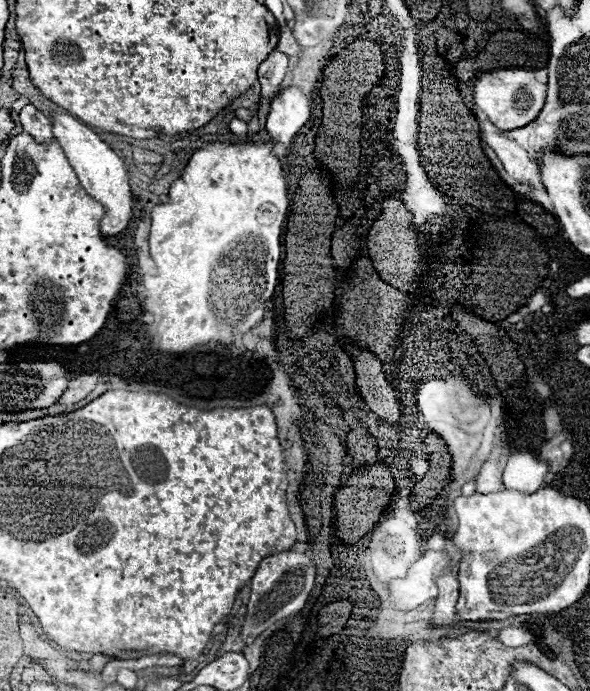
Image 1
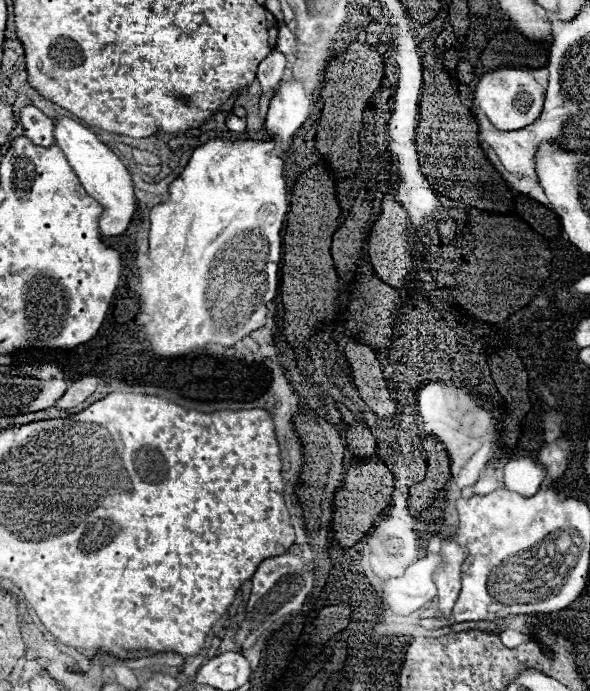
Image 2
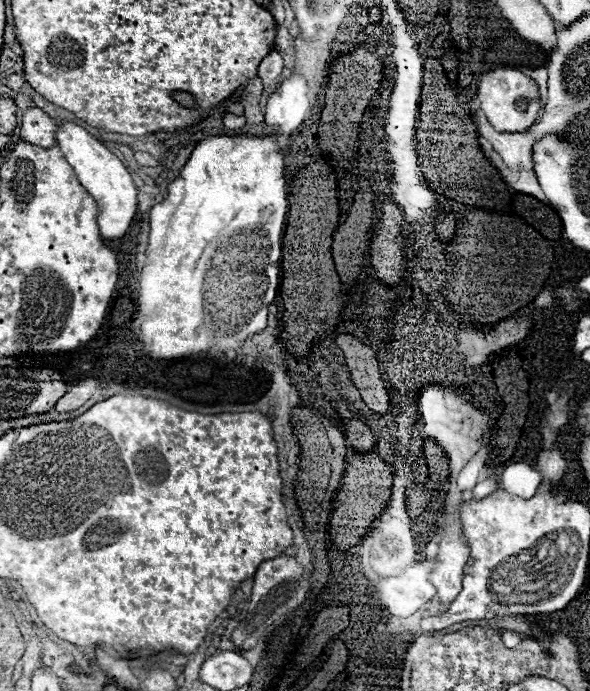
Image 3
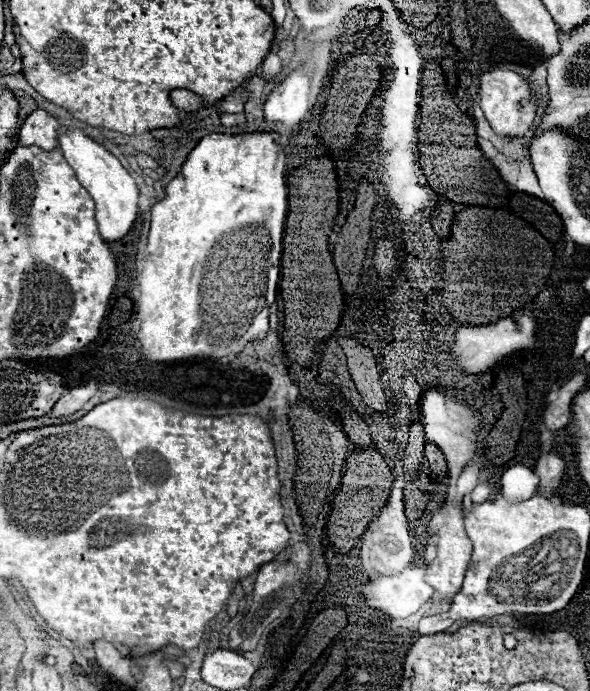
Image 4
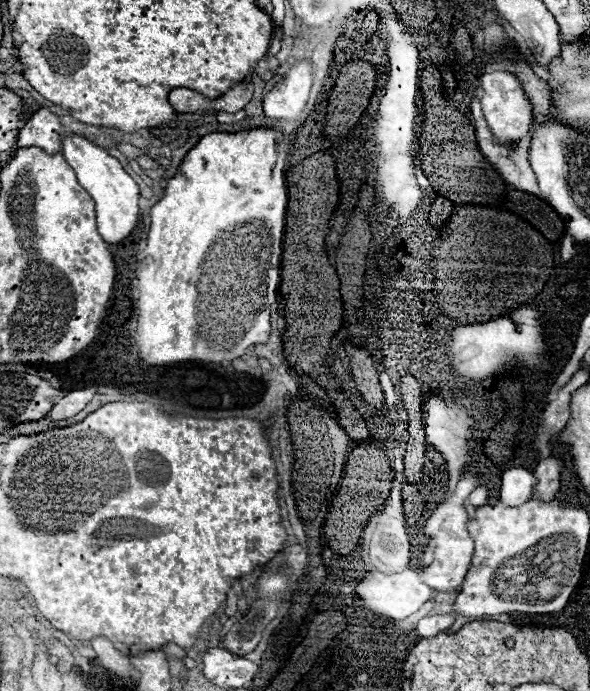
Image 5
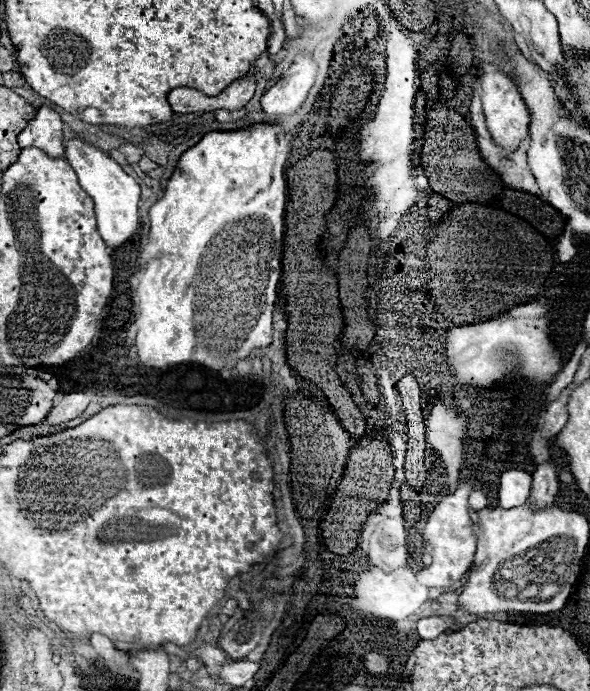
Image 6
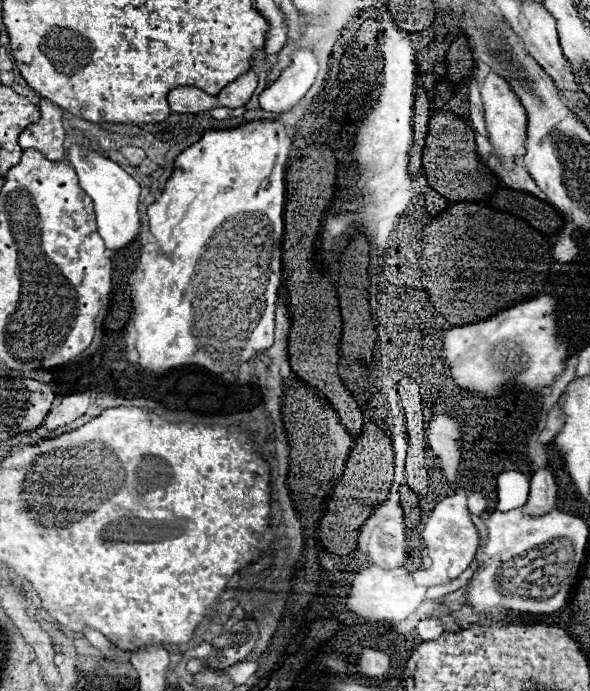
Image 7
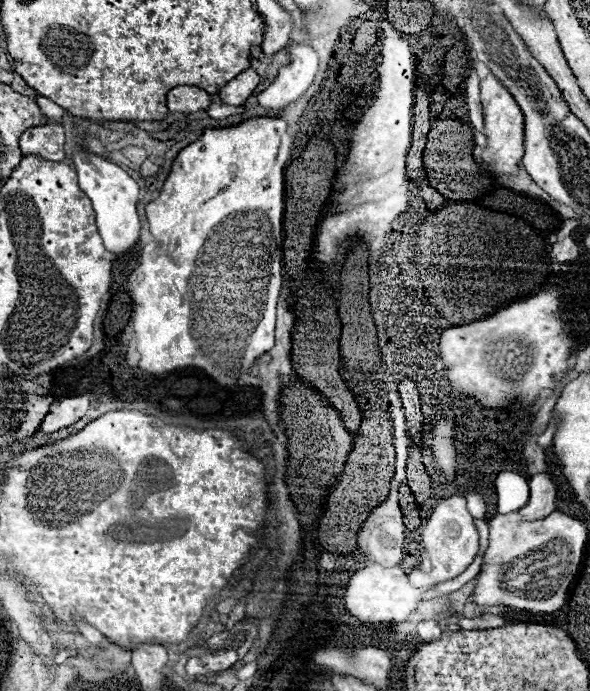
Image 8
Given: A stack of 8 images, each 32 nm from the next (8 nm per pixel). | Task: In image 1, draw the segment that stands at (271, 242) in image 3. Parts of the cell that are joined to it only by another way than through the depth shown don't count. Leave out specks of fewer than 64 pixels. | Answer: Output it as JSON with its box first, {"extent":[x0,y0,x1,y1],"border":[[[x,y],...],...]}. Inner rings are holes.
{"extent":[142,144,290,352],"border":[[[210,144],[190,158],[182,178],[170,186],[170,202],[152,208],[150,254],[158,274],[144,276],[142,284],[146,288],[144,310],[154,318],[148,330],[160,352],[188,352],[212,340],[230,344],[232,332],[248,332],[262,320],[264,304],[278,282],[282,224],[290,206],[280,174],[282,166],[272,154],[272,144]]]}

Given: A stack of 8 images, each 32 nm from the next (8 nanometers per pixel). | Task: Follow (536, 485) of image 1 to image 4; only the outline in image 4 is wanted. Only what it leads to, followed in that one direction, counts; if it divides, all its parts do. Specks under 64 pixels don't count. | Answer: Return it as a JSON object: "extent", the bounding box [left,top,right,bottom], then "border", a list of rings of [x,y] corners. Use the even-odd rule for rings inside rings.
{"extent":[502,464,538,500],"border":[[[514,464],[502,474],[502,494],[508,500],[526,500],[536,494],[538,488],[538,474],[524,466]]]}

